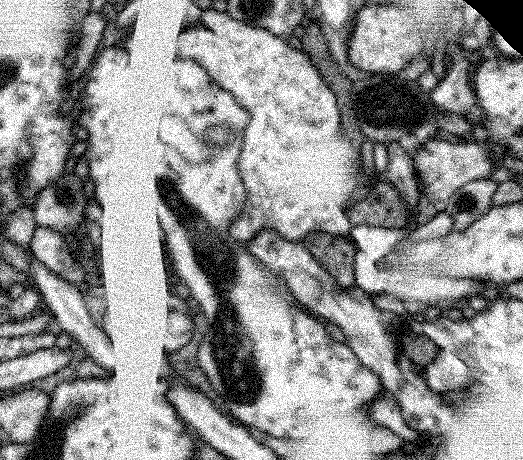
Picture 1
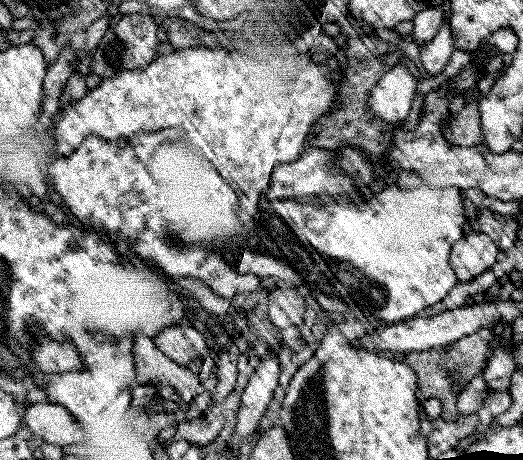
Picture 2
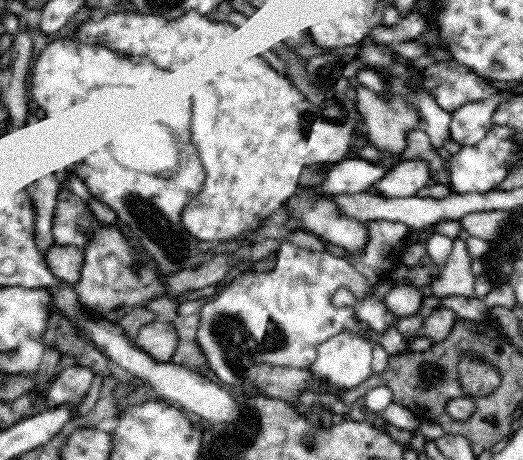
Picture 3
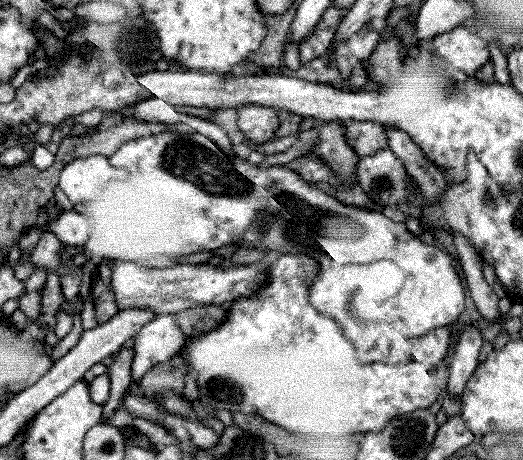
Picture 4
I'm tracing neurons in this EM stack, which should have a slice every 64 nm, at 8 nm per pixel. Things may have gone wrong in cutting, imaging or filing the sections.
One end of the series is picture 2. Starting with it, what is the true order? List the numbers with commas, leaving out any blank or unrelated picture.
2, 1, 4, 3

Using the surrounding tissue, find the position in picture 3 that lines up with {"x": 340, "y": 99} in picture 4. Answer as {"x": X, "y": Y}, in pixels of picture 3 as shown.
{"x": 75, "y": 313}

